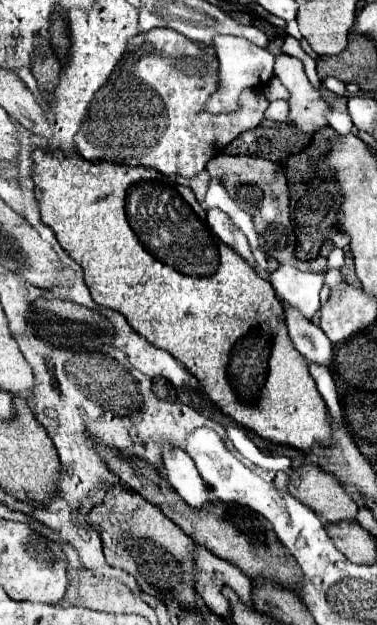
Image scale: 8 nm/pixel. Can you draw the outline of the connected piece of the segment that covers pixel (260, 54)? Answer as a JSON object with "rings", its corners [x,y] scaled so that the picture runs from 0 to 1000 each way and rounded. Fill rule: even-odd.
{"rings":[[[581,54],[565,61],[560,77],[570,80],[570,86],[581,93],[581,144],[560,154],[560,160],[549,166],[549,176],[565,182],[602,182],[602,179],[629,176],[629,157],[634,157],[639,144],[671,141],[671,138],[703,138],[724,122],[729,90],[714,86],[703,77],[687,77],[687,74],[655,67],[650,61]]]}

